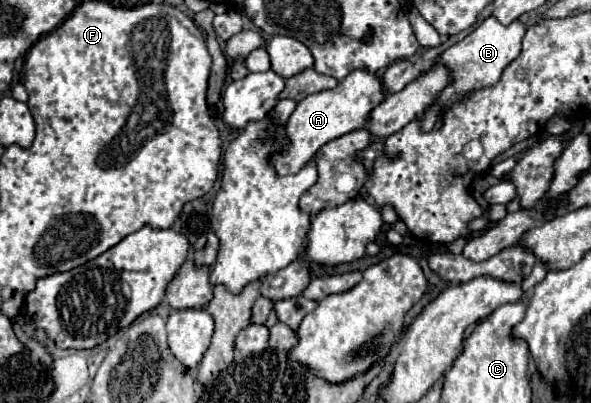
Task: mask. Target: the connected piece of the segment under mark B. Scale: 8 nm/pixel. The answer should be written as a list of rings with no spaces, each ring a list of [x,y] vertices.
[[[496,17],[484,19],[464,41],[452,45],[440,55],[440,63],[450,67],[452,71],[452,83],[436,97],[436,101],[422,113],[422,129],[432,131],[440,125],[440,111],[450,107],[454,101],[458,101],[462,95],[474,89],[482,89],[488,85],[494,85],[500,81],[502,71],[520,55],[522,51],[522,39],[526,33],[526,25],[522,21],[512,21],[510,25],[502,25]]]

